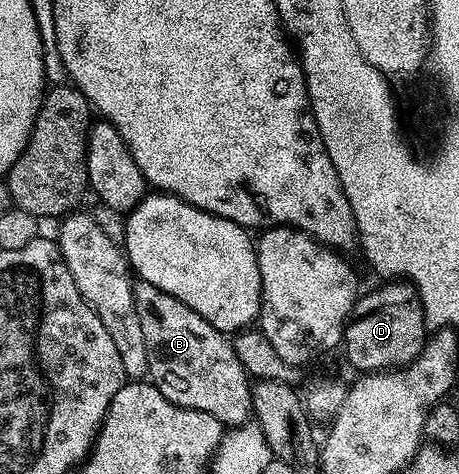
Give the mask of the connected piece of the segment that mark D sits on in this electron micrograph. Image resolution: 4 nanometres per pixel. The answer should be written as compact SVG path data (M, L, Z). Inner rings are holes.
M394 278L389 282L382 282L379 288L370 293L359 295L354 302L353 313L342 335L341 351L346 351L346 360L362 374L380 372L383 370L398 370L410 363L424 347L422 328L427 327L426 315L414 285L401 279Z

